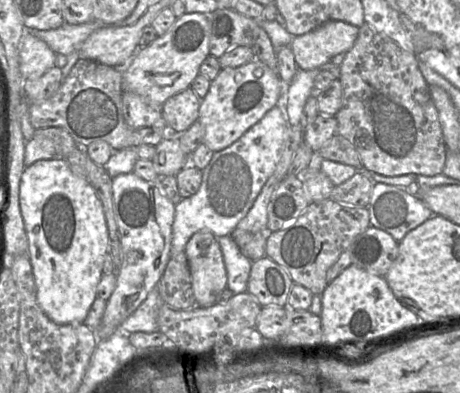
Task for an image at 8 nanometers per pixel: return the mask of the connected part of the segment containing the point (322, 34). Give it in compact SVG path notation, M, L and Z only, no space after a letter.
M328 21L315 30L301 36L294 37L290 47L294 54L295 62L300 70L315 69L339 54L346 53L358 37L359 27L344 21Z

